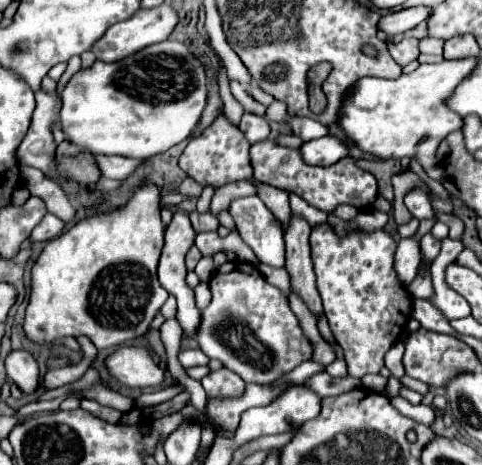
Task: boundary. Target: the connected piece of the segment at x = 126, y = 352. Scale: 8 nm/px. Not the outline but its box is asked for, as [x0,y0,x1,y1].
[105,347,165,387]

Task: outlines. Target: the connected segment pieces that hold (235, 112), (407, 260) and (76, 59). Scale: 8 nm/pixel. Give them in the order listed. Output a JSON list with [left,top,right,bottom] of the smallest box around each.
[[218,63,244,126],[395,221,435,285],[56,56,81,97]]

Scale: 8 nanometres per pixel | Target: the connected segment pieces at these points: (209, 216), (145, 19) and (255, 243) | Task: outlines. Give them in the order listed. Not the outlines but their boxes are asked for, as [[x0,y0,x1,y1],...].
[[189,211,219,233],[91,5,177,63],[229,197,283,267]]

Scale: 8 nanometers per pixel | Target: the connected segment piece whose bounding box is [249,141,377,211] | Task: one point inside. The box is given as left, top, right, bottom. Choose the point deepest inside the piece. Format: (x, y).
(323, 187)

